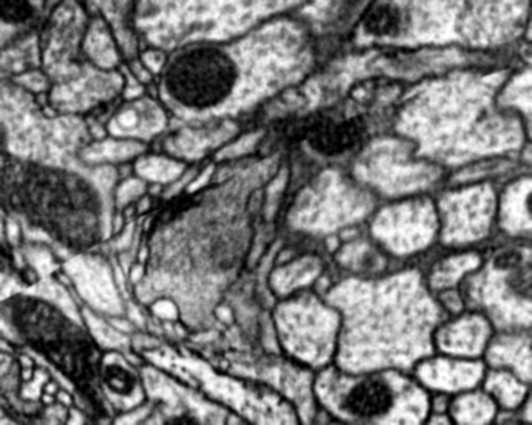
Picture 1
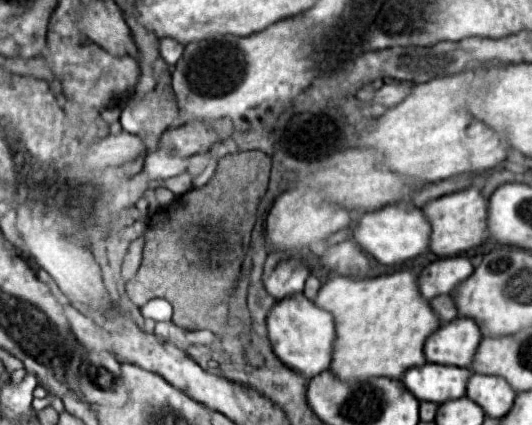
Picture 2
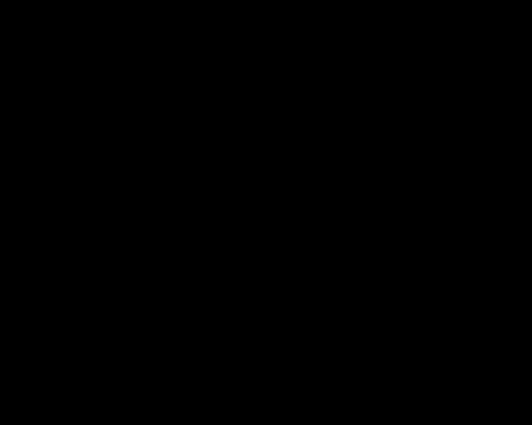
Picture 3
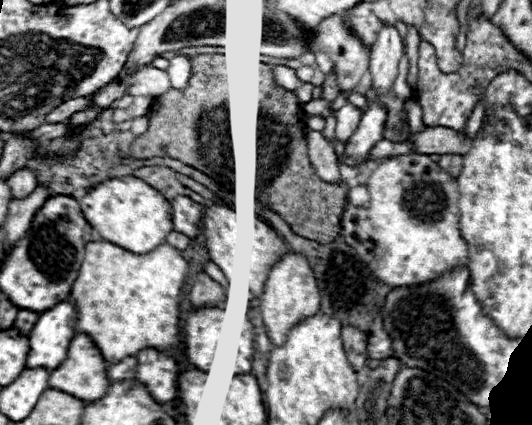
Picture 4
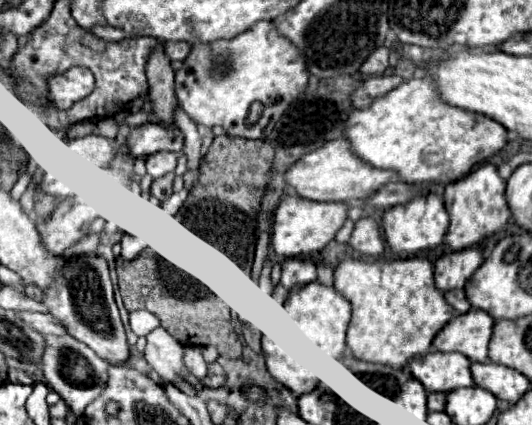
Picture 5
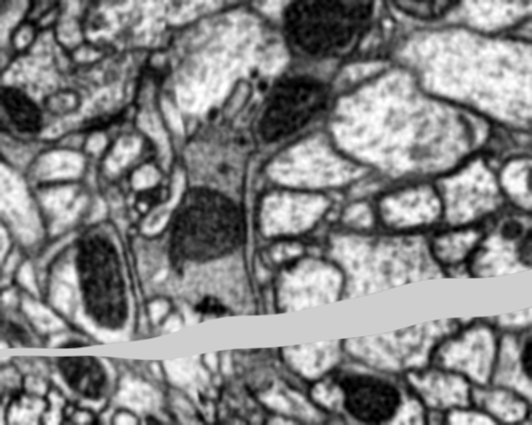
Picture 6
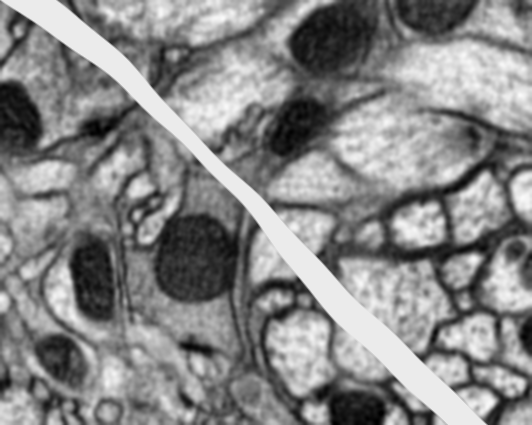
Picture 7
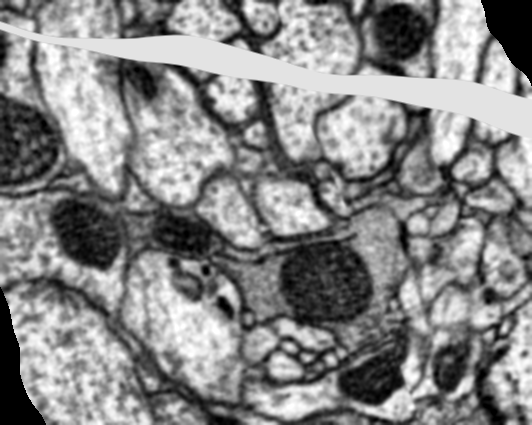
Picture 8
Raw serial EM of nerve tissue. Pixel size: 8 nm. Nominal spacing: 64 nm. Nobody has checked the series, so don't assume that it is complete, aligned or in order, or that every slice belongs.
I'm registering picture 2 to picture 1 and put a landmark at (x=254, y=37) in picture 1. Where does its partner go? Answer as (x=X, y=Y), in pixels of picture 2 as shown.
(x=272, y=34)

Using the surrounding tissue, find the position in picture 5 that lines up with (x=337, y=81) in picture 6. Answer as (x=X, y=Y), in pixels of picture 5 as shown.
(x=347, y=96)

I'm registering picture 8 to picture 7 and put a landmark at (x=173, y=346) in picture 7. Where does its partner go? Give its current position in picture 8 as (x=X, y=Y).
(x=409, y=257)

